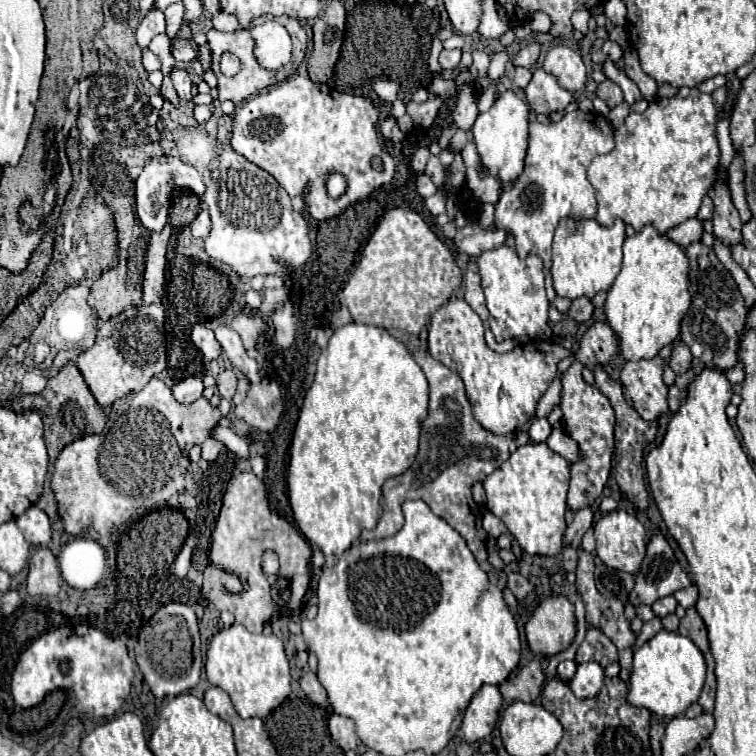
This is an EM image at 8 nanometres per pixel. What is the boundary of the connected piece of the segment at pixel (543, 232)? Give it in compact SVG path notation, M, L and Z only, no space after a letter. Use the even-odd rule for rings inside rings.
M580 109L566 113L558 123L530 123L530 139L528 139L528 153L526 153L526 165L524 173L516 179L510 191L502 193L496 203L496 225L506 227L516 243L516 251L520 259L526 259L528 255L538 255L544 261L545 289L547 297L551 301L556 292L553 288L552 278L549 272L552 263L552 235L560 219L574 217L574 219L592 219L596 215L596 197L590 181L586 179L586 169L590 167L592 159L604 153L610 153L614 149L614 131L606 117L598 113L584 113Z

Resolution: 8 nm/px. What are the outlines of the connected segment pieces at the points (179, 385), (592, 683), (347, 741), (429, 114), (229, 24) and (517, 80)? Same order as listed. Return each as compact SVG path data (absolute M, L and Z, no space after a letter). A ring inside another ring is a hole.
M184 377L174 383L172 393L180 403L192 403L202 395L202 379L200 377Z
M594 661L582 663L568 685L578 699L592 699L604 685L604 669Z
M330 715L328 717L328 731L332 741L342 747L344 751L354 751L358 745L358 735L356 735L356 725L352 719L348 717L340 717L340 715Z
M436 97L436 99L428 99L428 101L424 101L424 103L408 103L406 105L406 113L410 115L410 119L414 121L414 125L418 125L418 127L430 127L432 125L432 121L434 121L434 117L436 117L436 113L438 113L438 109L440 109L440 105L442 105L442 101L440 101L440 97Z
M218 13L212 17L212 23L218 31L236 31L240 27L240 23L236 21L236 17L232 17L230 13Z
M516 67L516 73L514 73L514 81L512 81L514 89L524 89L524 87L528 85L530 77L532 77L532 71L530 71L528 67Z

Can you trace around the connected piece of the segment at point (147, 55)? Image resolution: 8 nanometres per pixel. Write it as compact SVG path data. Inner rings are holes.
M146 49L146 51L144 51L144 55L142 55L142 63L144 63L144 69L146 69L148 73L162 69L162 63L160 63L158 55L154 55L150 49Z

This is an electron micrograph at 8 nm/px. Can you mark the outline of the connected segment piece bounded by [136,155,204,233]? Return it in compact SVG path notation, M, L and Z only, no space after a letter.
M162 155L162 157L150 161L136 181L136 213L138 213L140 223L148 231L160 233L164 229L164 225L168 223L168 209L170 209L172 197L180 191L192 191L196 195L202 195L204 193L202 175L196 169L192 169L192 165L186 165L176 157Z

